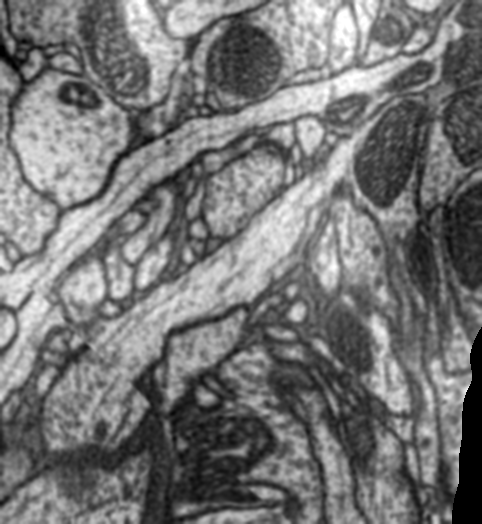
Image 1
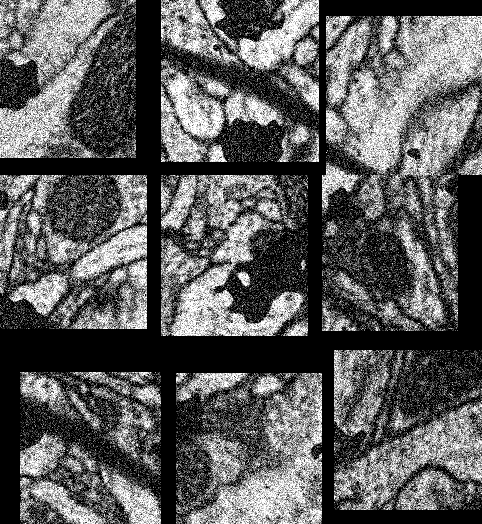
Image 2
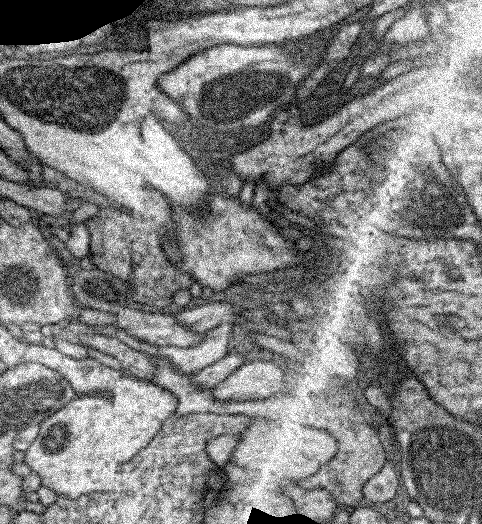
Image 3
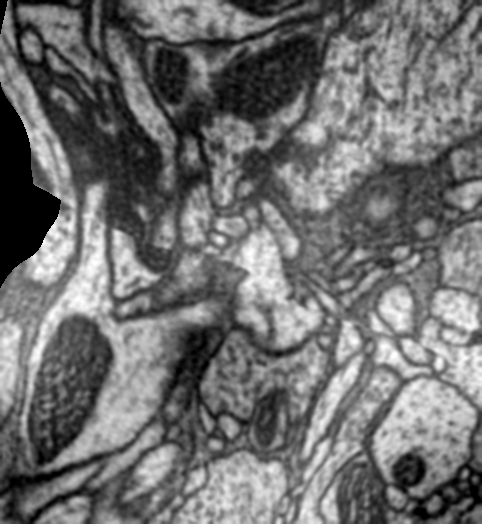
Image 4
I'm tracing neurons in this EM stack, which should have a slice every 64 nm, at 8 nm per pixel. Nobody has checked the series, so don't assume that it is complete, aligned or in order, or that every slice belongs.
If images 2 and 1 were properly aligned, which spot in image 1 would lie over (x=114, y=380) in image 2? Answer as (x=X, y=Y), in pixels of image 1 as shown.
(x=374, y=401)

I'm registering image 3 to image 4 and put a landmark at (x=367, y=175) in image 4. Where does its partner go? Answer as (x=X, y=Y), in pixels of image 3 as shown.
(x=365, y=300)

